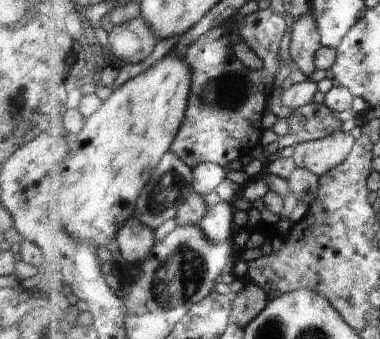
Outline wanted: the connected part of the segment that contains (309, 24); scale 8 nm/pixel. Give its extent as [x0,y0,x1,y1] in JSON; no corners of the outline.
[293,17,322,75]

